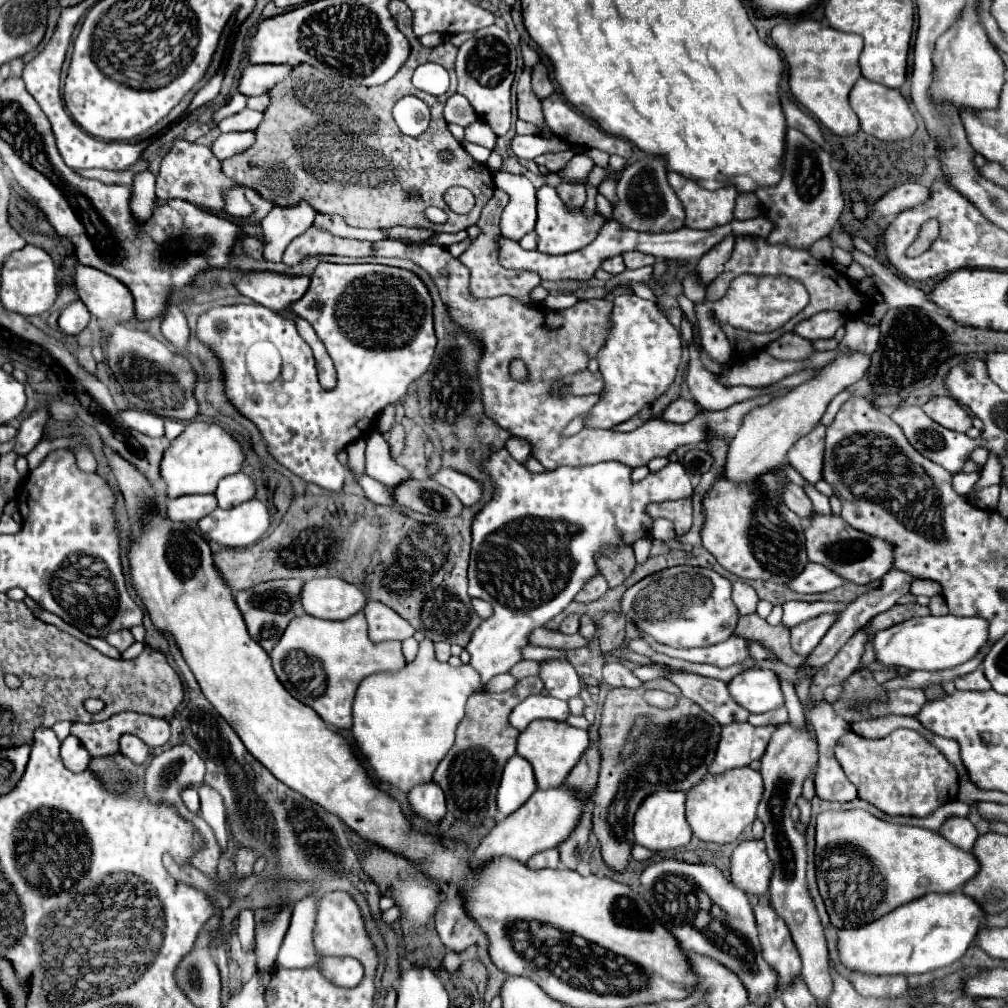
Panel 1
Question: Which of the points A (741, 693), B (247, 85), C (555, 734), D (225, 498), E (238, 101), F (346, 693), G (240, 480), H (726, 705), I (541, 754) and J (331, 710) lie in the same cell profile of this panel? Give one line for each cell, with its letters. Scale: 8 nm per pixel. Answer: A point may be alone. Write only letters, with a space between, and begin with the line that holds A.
A
B
C I
D G
E
F J
H

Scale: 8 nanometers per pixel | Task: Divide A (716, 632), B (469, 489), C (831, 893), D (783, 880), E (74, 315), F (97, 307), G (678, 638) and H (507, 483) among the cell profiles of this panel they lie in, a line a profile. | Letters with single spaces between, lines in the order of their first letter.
A G
B
C
D
E
F
H

